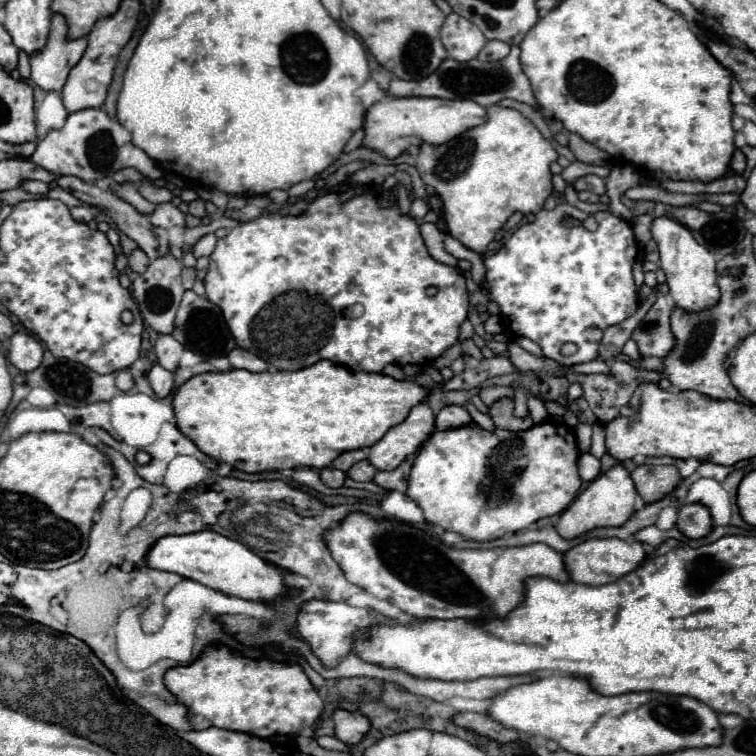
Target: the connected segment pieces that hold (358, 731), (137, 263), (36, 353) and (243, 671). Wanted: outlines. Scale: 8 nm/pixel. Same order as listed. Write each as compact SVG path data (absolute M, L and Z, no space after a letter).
M335 710L333 720L335 720L335 736L345 744L357 744L369 730L369 720L359 712Z
M133 250L131 254L129 254L129 268L133 270L133 272L145 272L145 268L147 268L147 264L149 264L149 258L147 258L147 254L143 252L143 250Z
M15 332L9 338L9 360L13 366L17 366L23 372L31 372L41 364L43 348L39 340L27 332Z
M225 646L207 648L197 662L167 670L165 686L189 708L193 730L215 726L259 738L275 734L289 736L301 728L313 726L323 712L323 700L299 666L275 664L271 660L247 660Z

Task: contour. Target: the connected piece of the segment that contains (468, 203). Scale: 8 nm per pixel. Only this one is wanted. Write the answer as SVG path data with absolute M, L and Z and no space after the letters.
M489 108L489 118L485 124L467 130L453 142L445 142L441 146L421 144L417 150L417 170L427 186L433 186L435 192L443 200L443 218L447 222L447 232L461 240L467 248L477 254L485 254L489 242L495 238L497 230L507 222L513 212L539 212L543 202L553 192L551 184L551 162L557 160L557 152L549 140L541 136L535 124L525 118L521 112L511 108Z

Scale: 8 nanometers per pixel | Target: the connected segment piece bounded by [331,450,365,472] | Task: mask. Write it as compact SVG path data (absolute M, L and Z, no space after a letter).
M349 450L349 452L343 452L341 456L337 456L331 466L347 472L347 470L349 470L355 462L359 462L359 460L365 460L365 452L363 452L363 450Z

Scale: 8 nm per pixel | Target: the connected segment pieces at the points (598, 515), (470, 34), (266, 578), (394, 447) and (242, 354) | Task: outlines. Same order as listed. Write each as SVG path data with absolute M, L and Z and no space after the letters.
M615 464L607 472L599 474L593 482L589 482L589 486L575 498L575 502L565 512L561 512L557 532L561 532L565 538L575 538L599 526L621 526L633 514L635 498L637 490L629 470L623 464Z
M453 12L445 18L445 24L441 28L441 42L449 58L457 62L469 62L479 54L487 38L473 22Z
M201 530L201 532L181 534L181 536L163 536L149 546L145 562L149 568L175 572L183 578L191 578L199 584L205 584L213 590L221 590L229 596L237 596L253 602L273 600L285 594L287 590L283 576L275 566L265 562L245 544L231 540L213 530Z
M425 402L413 406L401 424L389 428L379 442L369 446L369 462L377 470L395 470L407 456L419 450L433 428L435 416L431 408Z
M235 348L233 352L229 352L229 360L231 360L233 368L245 368L249 372L265 372L269 368L269 364L263 358L255 356L243 348Z

